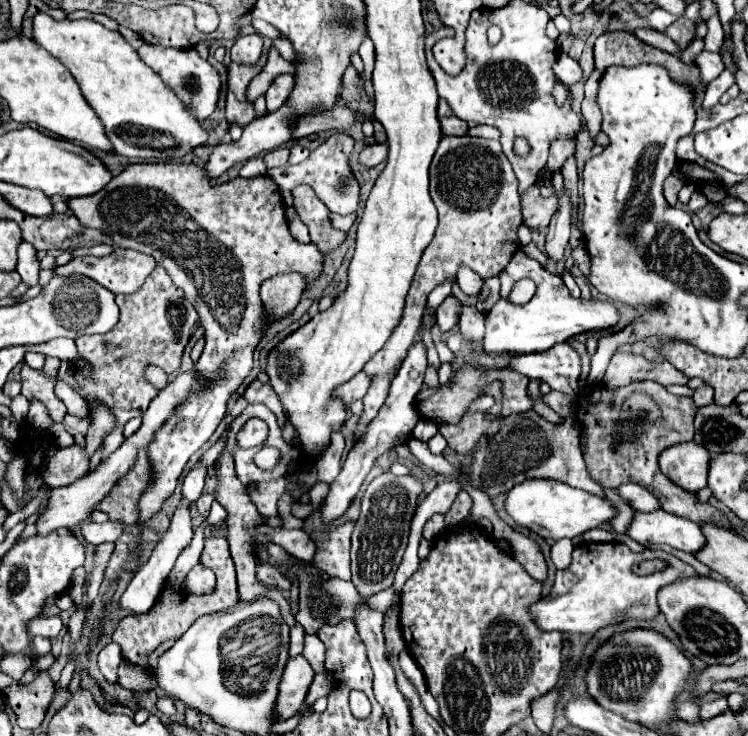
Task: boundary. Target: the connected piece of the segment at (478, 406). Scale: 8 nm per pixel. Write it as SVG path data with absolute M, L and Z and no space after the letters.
M479 396L471 406L469 406L469 412L487 412L489 411L489 406L495 404L495 398L493 396Z

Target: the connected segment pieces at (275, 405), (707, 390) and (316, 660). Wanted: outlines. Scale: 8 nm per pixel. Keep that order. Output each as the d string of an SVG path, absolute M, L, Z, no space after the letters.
M253 380L245 392L243 392L243 398L247 400L247 404L265 404L275 416L277 416L277 422L279 422L279 428L285 428L285 412L279 404L279 398L275 398L275 392L271 392L271 386L269 384L263 384L261 380Z
M703 386L703 388L695 390L695 394L693 394L693 400L695 400L697 408L711 404L711 402L713 402L713 388L711 388L711 386Z
M307 636L305 638L305 650L303 650L303 656L309 660L311 668L319 674L319 672L325 672L325 644L317 638L317 636Z

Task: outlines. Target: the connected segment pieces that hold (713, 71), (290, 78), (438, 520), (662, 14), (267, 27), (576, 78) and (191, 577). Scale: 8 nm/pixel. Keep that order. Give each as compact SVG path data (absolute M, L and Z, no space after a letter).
M703 50L699 56L697 56L697 66L701 68L701 76L703 76L703 84L709 84L713 78L717 78L721 72L723 72L723 62L721 62L721 56L715 54L715 52L707 52Z
M279 74L271 82L269 90L265 92L265 102L267 102L267 110L269 112L275 112L275 108L283 106L283 100L287 100L287 96L289 96L294 84L294 76L291 74Z
M435 514L435 516L431 516L431 518L427 520L427 524L425 524L425 528L423 528L423 538L425 538L425 540L433 542L437 536L443 534L443 528L445 528L443 518L445 518L443 514Z
M655 8L655 10L651 10L651 12L647 14L647 20L649 20L649 26L651 26L653 30L657 30L657 32L665 32L667 26L673 24L677 18L671 16L669 12L661 10L661 8Z
M253 20L253 28L255 28L255 32L259 32L261 36L267 36L267 38L281 36L271 24L267 24L267 22L263 22L263 20Z
M559 54L557 56L557 62L553 64L553 70L561 78L561 82L565 86L569 86L569 88L583 80L583 70L581 70L579 62L573 60L573 58L569 58L567 54Z
M201 563L195 565L183 582L183 592L187 594L211 594L215 590L215 574L211 568Z

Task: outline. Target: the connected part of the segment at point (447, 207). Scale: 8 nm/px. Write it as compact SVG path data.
M443 136L431 162L429 178L431 198L439 210L439 226L431 244L421 256L399 324L393 328L381 352L377 352L363 368L369 376L375 376L375 384L371 384L369 392L363 398L365 412L359 420L355 440L363 434L363 428L371 422L371 418L377 416L387 398L393 372L407 356L409 346L415 342L425 312L423 304L427 300L427 292L431 292L439 284L445 284L447 280L455 280L459 266L469 266L483 280L497 276L519 248L517 228L521 226L523 216L517 194L517 178L497 140L479 136Z

